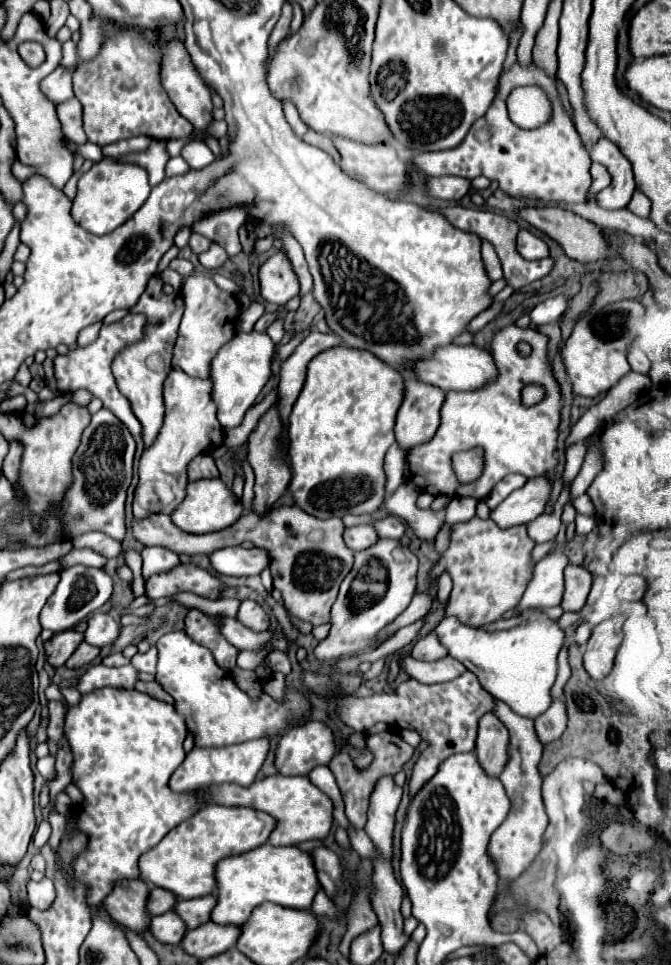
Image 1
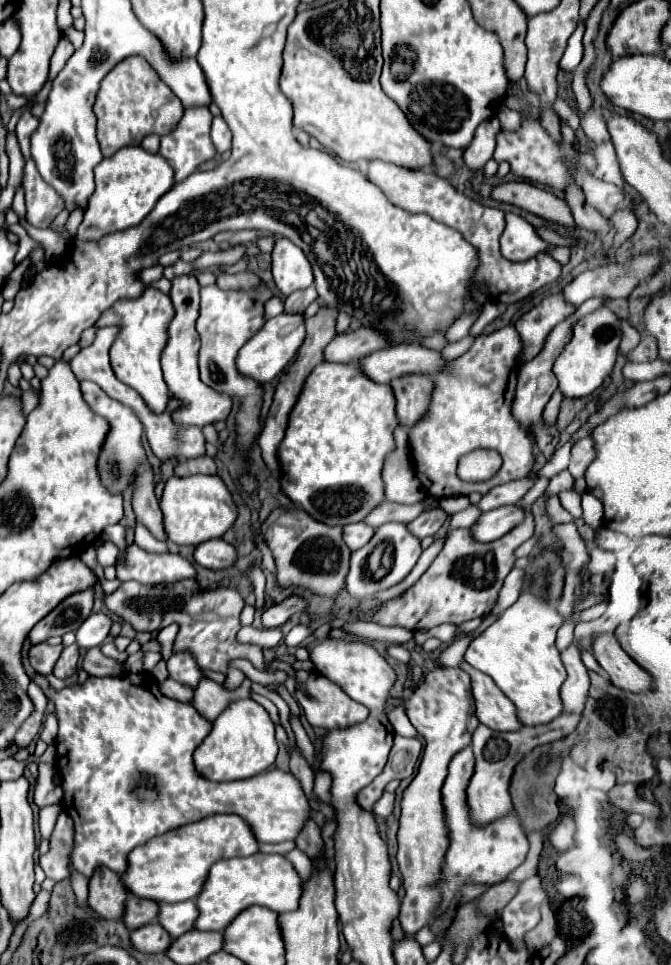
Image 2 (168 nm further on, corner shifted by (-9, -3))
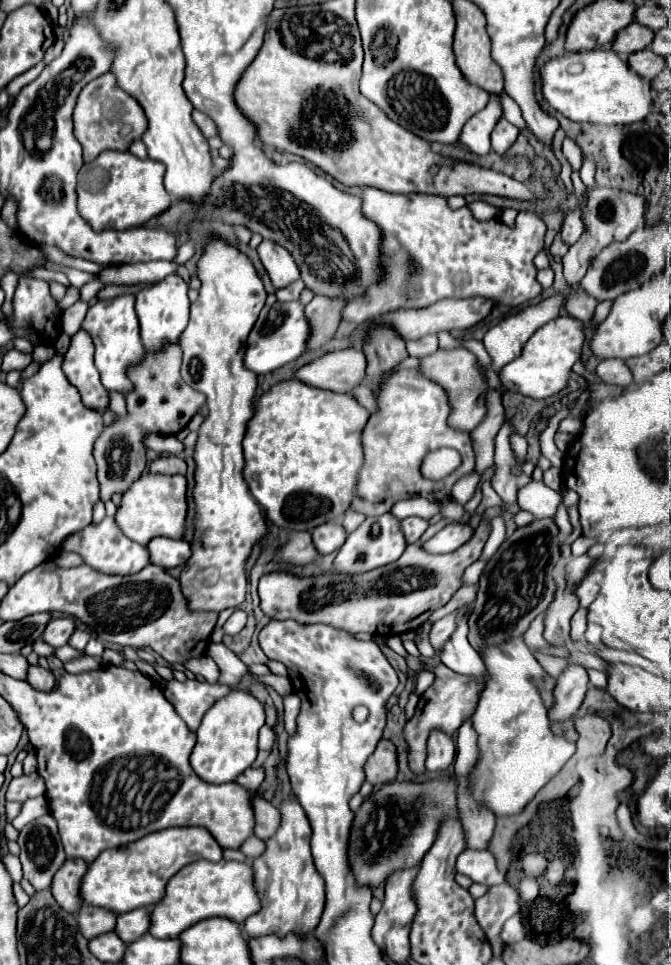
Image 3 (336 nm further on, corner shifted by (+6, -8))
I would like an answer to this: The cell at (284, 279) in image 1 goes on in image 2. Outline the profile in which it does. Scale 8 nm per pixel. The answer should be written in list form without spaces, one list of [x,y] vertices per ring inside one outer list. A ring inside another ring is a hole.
[[[278,237],[272,251],[272,275],[276,287],[290,295],[296,289],[306,289],[314,283],[312,267],[306,255],[286,237]]]

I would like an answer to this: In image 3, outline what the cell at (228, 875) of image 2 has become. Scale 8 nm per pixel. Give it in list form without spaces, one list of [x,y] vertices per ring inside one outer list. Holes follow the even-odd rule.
[[[201,860],[187,864],[169,880],[165,898],[151,910],[149,934],[167,940],[177,938],[181,932],[185,932],[185,928],[191,928],[193,924],[213,916],[225,916],[229,920],[237,920],[239,924],[243,924],[257,910],[261,910],[261,898],[255,888],[251,864],[233,860],[221,862]]]

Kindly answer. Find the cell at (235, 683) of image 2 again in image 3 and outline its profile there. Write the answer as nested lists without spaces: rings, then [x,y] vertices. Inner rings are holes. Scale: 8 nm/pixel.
[[[185,680],[185,682],[161,682],[163,696],[173,704],[177,714],[185,720],[185,724],[195,732],[201,724],[201,718],[205,712],[215,704],[215,700],[221,700],[231,692],[225,684],[209,684],[199,680]]]

